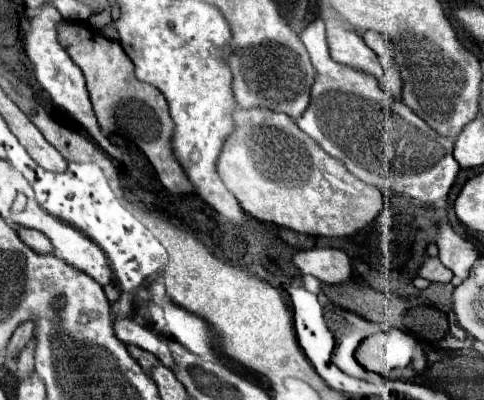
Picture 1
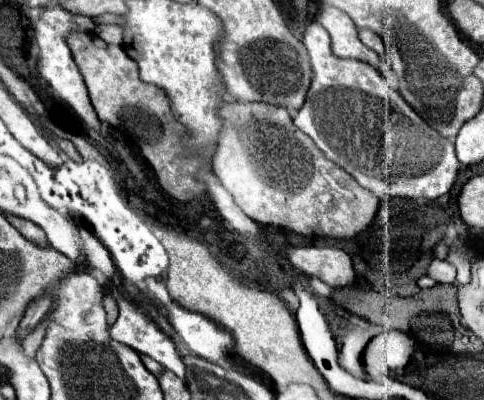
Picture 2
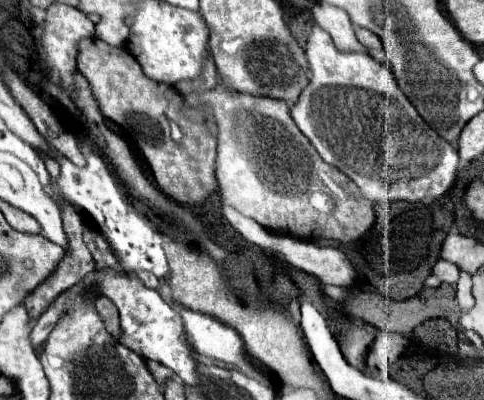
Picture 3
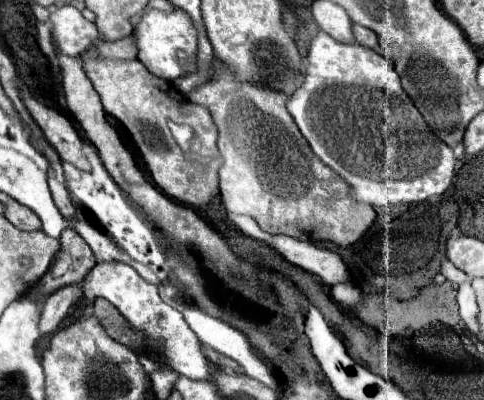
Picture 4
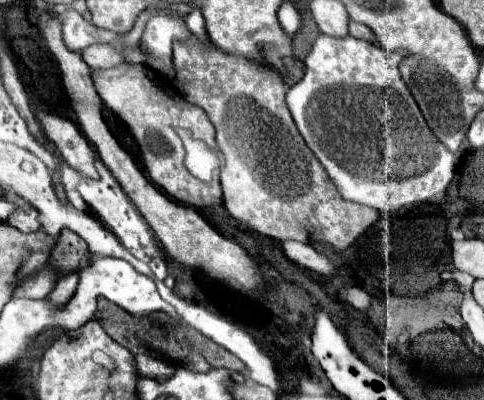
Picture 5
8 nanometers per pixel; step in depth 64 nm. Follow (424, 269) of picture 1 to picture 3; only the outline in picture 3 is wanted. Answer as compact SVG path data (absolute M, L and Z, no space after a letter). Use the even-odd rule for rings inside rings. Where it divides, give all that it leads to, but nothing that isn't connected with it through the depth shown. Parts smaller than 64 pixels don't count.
M438 260L438 262L434 264L434 268L432 268L432 274L438 276L440 282L456 284L456 282L458 282L460 270L458 270L456 264L452 264L452 262L448 262L448 260Z

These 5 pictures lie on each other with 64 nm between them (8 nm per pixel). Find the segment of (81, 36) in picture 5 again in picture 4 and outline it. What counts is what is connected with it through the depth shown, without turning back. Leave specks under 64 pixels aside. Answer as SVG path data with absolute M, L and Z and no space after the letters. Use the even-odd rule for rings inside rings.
M58 6L50 12L52 24L52 42L58 54L76 58L84 48L94 42L100 42L102 36L98 34L96 26L88 22L80 10L74 6Z

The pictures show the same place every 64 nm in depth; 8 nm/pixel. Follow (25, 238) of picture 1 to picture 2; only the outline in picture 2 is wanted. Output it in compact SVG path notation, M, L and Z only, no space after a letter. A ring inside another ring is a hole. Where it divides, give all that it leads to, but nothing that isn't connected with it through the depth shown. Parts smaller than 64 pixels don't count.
M8 216L8 218L10 218L10 222L12 222L12 226L14 226L20 234L24 234L26 240L36 242L36 246L48 246L48 240L46 240L42 228L38 228L36 224L32 224L32 222L28 222L28 220L16 218L16 216Z

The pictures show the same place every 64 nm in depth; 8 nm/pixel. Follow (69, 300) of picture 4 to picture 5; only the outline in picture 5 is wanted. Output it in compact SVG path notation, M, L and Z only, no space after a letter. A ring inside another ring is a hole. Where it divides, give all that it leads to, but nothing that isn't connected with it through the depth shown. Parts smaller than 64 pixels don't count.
M70 274L70 276L58 280L56 286L54 286L54 290L48 294L48 302L50 302L54 308L66 306L68 300L74 296L76 286L78 286L78 276L76 276L76 274Z

